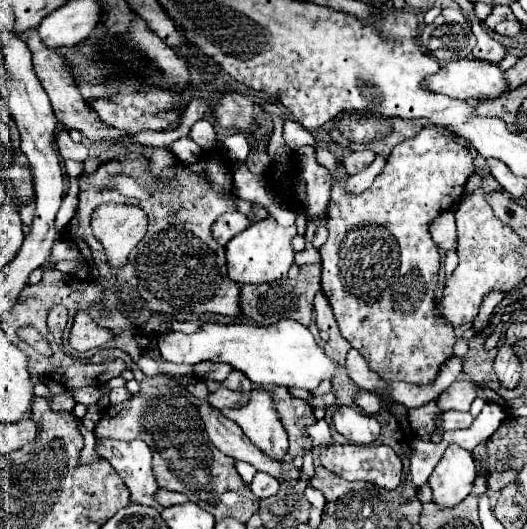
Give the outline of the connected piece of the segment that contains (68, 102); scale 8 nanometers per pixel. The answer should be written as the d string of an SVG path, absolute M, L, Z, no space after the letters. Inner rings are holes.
M35 28L23 32L21 38L23 38L23 42L27 42L27 48L31 50L35 74L39 76L39 80L41 80L47 96L49 96L49 102L51 102L51 108L53 108L53 114L57 116L57 120L59 120L63 126L67 126L67 128L79 130L89 142L95 142L95 144L99 144L99 142L113 142L113 144L121 144L121 146L125 146L125 148L131 148L133 144L137 144L135 140L131 140L131 136L129 136L127 132L107 126L95 112L91 112L89 104L81 98L79 88L75 86L73 78L69 76L65 62L61 62L63 58L59 56L59 52L53 50L53 48L47 48L47 46L41 42L39 36L29 36L29 34L33 34L33 32L35 32Z

